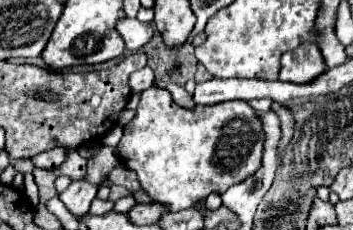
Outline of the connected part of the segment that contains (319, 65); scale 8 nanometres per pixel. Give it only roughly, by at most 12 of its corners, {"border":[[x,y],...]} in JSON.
{"border":[[316,44],[282,56],[280,80],[310,82],[326,70]]}

